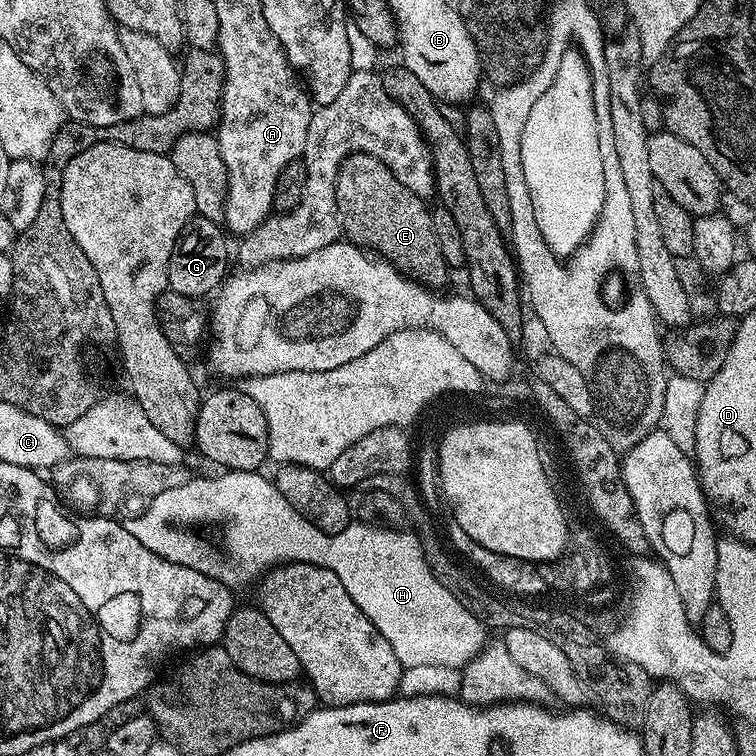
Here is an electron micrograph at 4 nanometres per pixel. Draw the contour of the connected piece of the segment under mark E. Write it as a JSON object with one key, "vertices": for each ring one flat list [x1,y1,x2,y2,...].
{"vertices":[[361,152,347,156,340,163,336,191,348,232,360,248,377,248,383,259,417,285,429,284,436,288,450,275,448,263,442,258,442,246,438,246,434,234,429,205,424,205,427,204,425,197,402,186,378,158]]}

